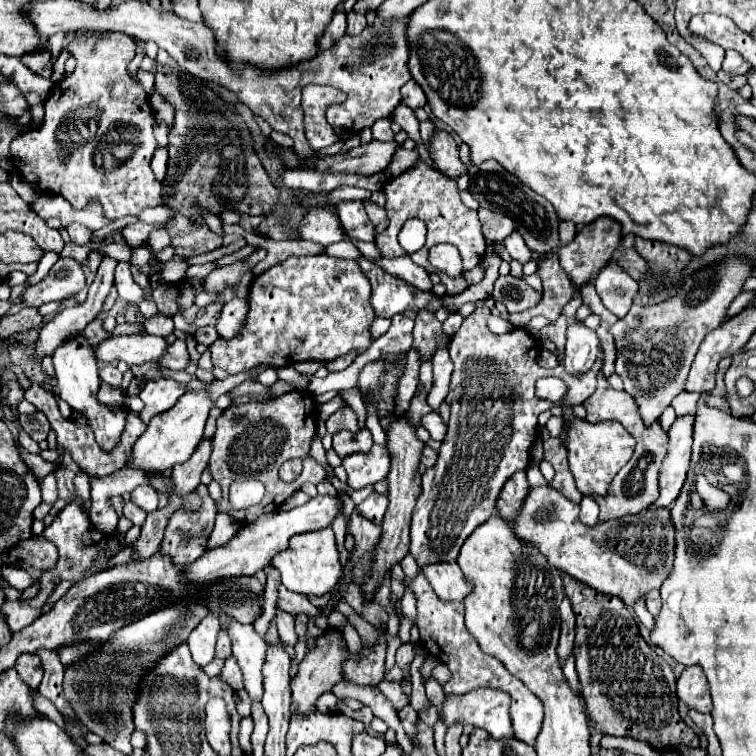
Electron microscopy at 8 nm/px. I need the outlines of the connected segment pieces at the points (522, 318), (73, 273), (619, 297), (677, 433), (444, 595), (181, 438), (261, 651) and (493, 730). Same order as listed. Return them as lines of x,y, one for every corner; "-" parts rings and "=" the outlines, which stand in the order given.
548,254
544,258
544,262
538,264
536,274
542,278
544,284
544,294
542,300
538,302
538,306
522,312
522,314
510,314
508,322
512,322
512,326
522,326
526,328
530,318
542,314
548,320
558,320
562,316
562,308
574,298
576,294
576,286
574,282
568,278
568,274
564,272
564,268
558,262
556,254
=
68,256
60,258
48,272
48,276
38,282
36,286
30,286
24,294
26,306
38,308
46,302
60,302
74,294
78,294
86,286
86,276
82,270
82,264
=
608,264
604,270
600,270
594,284
602,304
618,318
624,318
638,292
638,282
618,264
=
684,414
676,418
676,422
668,430
670,446
668,446
668,456
662,462
660,500
656,502
656,506
672,506
684,486
692,456
692,424
694,416
=
456,562
422,566
422,574
428,578
436,596
444,602
462,602
470,592
470,584
464,580
=
186,392
178,400
178,404
174,404
174,408
170,408
150,420
150,426
146,428
146,432
132,446
126,466
162,474
166,470
172,470
176,464
186,462
202,440
202,432
204,432
204,424
208,420
210,408
212,408
212,400
206,392
=
220,616
222,626
228,628
232,638
232,656
236,658
242,676
244,690
252,702
262,702
262,666
266,662
268,644
250,624
238,624
228,616
=
476,688
466,694
446,694
442,700
442,706
436,706
430,702
428,708
418,712
418,718
430,728
434,728
438,720
444,720
448,728
454,724
462,724
462,726
470,724
474,728
482,728
490,732
490,736
494,738
506,738
506,736
514,736
510,728
510,718
508,718
508,704
510,704
510,698
506,692
494,690
494,688

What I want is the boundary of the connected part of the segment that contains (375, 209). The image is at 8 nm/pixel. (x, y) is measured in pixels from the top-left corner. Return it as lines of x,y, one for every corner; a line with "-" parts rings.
364,200
364,206
366,206
366,212
368,212
368,218
370,218
370,222
374,224
374,230
376,230
376,234
384,232
384,230
386,230
386,224
388,224
386,210
384,210
384,208
380,208
380,206
376,206
376,204
372,204
370,200

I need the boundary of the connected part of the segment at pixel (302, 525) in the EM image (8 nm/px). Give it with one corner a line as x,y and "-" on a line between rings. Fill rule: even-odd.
342,494
330,496
316,496
312,500
308,500
302,506
296,506
292,510
278,510
278,512
270,512
266,516
260,516
256,522
246,524
242,528
240,534
236,534
228,544
218,546
214,550
210,550
208,554
202,554
190,568
190,576
198,576
198,580
202,580
202,584
208,584
214,578
226,578
226,576
250,576
256,574
258,570
262,570
266,564
270,564
270,560
282,552
288,544
288,540
294,534
302,534
302,532
314,532
314,530
322,530
326,526
332,524
332,520
336,518
336,514
342,510
344,506
344,498

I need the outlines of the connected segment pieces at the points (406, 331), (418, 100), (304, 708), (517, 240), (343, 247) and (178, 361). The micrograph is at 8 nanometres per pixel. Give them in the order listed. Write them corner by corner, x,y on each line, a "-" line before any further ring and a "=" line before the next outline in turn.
396,314
392,318
392,326
388,328
388,332
382,334
380,338
376,338
372,342
372,348
368,348
362,356
358,356
348,366
348,372
352,374
352,378
358,374
358,368
362,368
362,364
366,364
370,360
378,360
382,356
396,356
396,354
408,352
410,346
412,346
412,328
414,328
412,318
406,318
404,314
=
410,80
410,82
406,82
406,84
402,86
402,104
410,106
412,110
424,108
424,106
428,104
426,94
422,92
422,88
420,88
414,80
=
332,632
332,634
324,634
318,638
316,642
316,648
310,650
306,654
306,658
302,660
300,668
298,668
298,674
292,678
290,682
290,688
292,688
292,702
296,704
298,708
298,714
308,714
312,710
316,710
316,700
330,692
334,684
338,684
342,680
342,660
346,658
346,652
344,652
344,638
340,632
=
512,232
512,234
504,240
504,246
506,246
508,254
510,254
514,260
518,260
520,264
526,264
528,260
532,260
532,252
528,250
524,238
522,238
518,232
=
342,240
342,242
336,242
336,244
328,246
324,250
324,254
334,256
334,258
358,258
360,256
358,248
350,240
=
177,339
168,347
168,352
158,362
160,367
166,367
173,371
185,370
189,361
189,353
186,342

